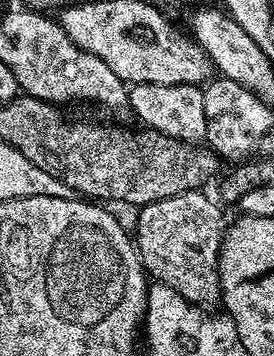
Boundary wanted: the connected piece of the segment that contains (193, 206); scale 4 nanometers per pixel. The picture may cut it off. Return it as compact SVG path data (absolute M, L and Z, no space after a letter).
M192 190L143 205L137 212L134 243L147 276L157 284L178 291L192 304L211 305L220 298L217 263L226 220L223 208L211 199L203 190Z

